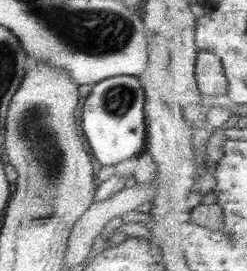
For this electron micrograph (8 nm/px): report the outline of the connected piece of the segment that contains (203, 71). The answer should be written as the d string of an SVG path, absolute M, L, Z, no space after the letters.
M201 51L197 60L197 79L204 96L215 97L223 94L231 95L224 61L218 53Z

